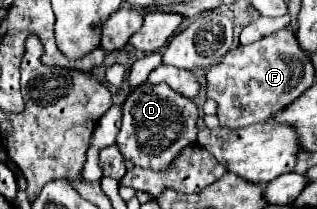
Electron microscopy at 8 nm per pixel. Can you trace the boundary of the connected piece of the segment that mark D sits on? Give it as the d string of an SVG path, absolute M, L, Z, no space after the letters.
M141 84L125 100L123 122L115 140L125 160L151 170L167 170L181 150L197 140L199 112L193 100L183 98L167 84Z

